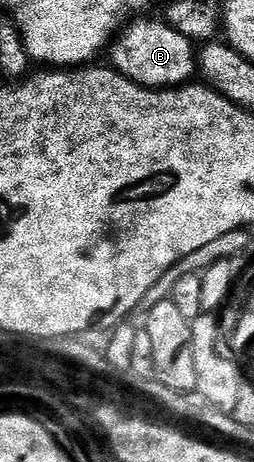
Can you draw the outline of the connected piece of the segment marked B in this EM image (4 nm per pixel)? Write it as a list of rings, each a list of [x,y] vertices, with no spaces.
[[[140,16],[129,21],[111,43],[111,69],[117,70],[134,84],[148,86],[151,90],[166,90],[170,86],[191,83],[192,73],[195,75],[198,70],[198,54],[194,49],[194,43],[167,22],[151,22],[144,17],[148,16]]]

